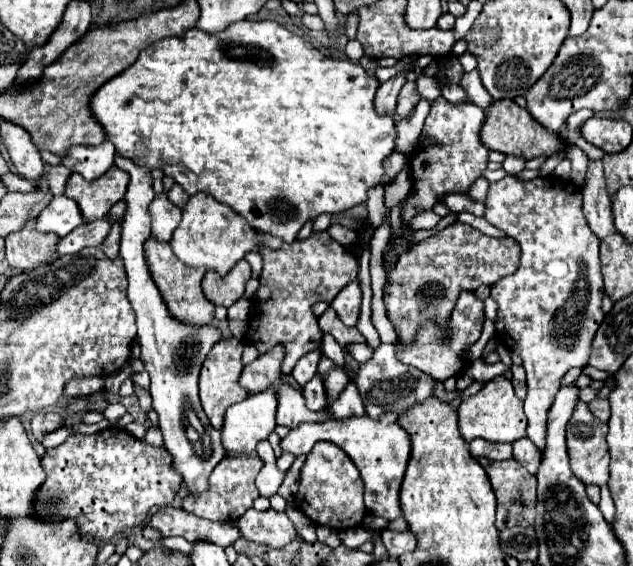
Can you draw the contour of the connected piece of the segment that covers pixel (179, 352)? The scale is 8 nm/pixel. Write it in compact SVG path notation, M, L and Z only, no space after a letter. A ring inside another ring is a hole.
M115 154L115 166L129 172L129 188L125 194L125 216L121 222L123 234L121 234L121 258L125 260L125 272L127 272L127 298L135 310L135 322L137 322L137 340L141 346L141 362L145 364L145 370L151 376L151 398L153 408L159 414L159 428L165 438L165 448L175 460L175 470L183 476L183 480L189 486L189 492L203 492L207 490L207 478L225 456L225 448L221 446L221 434L209 424L201 402L199 402L199 372L201 364L207 358L209 350L223 338L221 328L213 324L205 326L189 326L181 320L175 320L173 314L169 314L165 300L161 298L161 292L157 290L147 260L143 244L149 238L149 202L155 198L153 192L153 178L151 170L145 170L143 166L137 166L135 162L129 162L129 158L121 158L121 154ZM193 422L199 422L195 428L199 432L199 448L195 448L187 438L187 428Z

